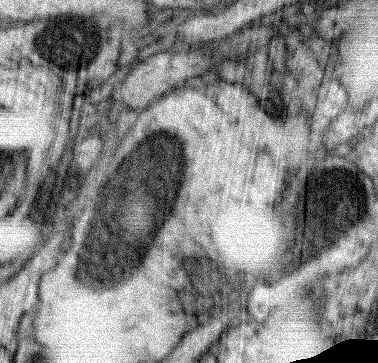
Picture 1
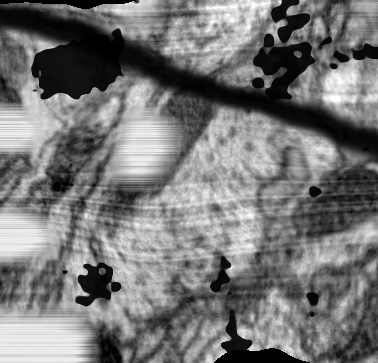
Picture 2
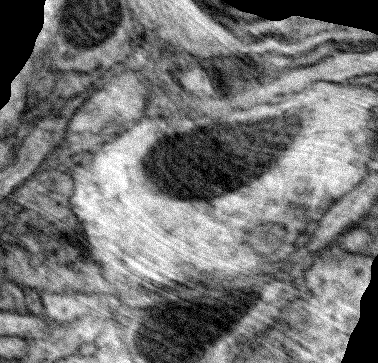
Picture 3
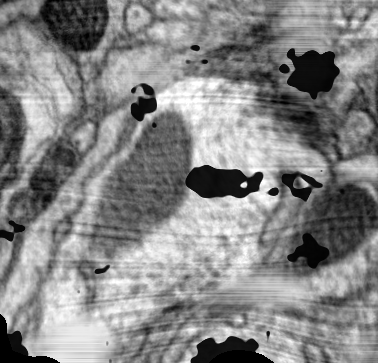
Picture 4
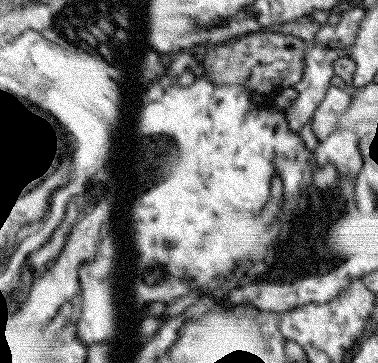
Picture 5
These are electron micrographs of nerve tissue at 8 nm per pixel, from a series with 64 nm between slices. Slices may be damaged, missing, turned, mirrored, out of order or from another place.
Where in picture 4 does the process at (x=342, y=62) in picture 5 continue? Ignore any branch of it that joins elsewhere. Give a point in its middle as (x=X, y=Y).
(x=368, y=83)

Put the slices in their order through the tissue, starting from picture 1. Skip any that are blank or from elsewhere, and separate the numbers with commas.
1, 3, 5, 4, 2

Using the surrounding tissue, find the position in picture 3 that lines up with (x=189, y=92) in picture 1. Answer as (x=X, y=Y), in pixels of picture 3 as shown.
(x=100, y=159)

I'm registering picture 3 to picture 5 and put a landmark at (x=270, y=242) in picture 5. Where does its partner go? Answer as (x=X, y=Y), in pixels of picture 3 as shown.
(x=201, y=297)

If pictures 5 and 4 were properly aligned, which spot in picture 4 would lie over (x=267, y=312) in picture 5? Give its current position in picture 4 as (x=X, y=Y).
(x=284, y=310)

